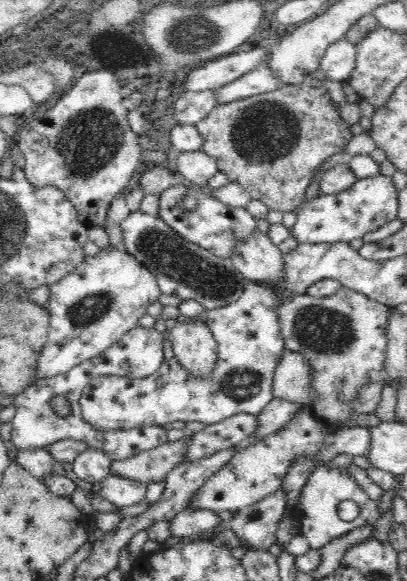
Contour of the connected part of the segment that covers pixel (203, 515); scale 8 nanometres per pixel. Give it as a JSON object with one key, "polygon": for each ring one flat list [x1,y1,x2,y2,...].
{"polygon":[[189,507,170,520,170,534,176,537,191,537,220,525,224,526,225,523,220,520,218,513]]}

